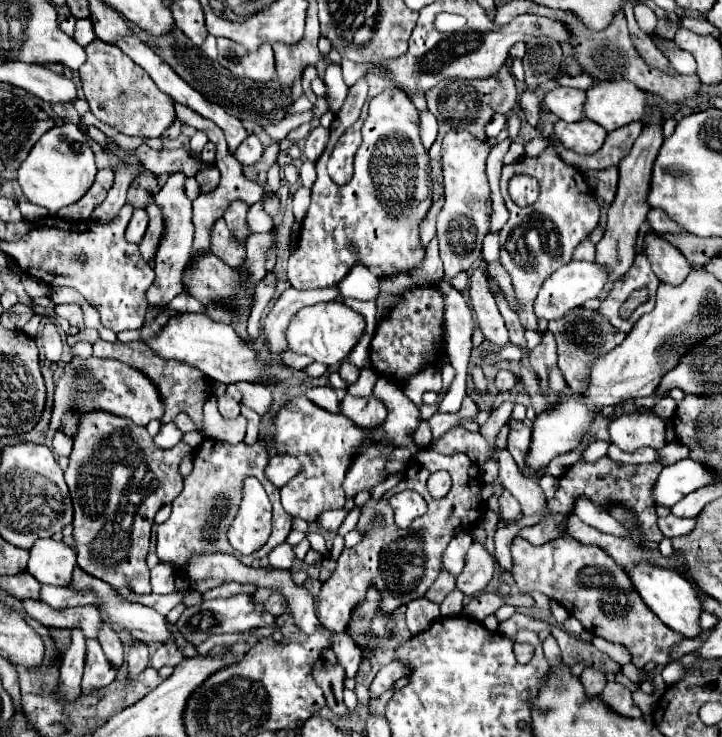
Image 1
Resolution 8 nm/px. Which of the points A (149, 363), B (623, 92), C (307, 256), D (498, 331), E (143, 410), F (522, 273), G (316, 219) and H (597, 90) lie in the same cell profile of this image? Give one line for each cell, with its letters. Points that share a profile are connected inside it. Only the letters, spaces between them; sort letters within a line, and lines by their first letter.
A
B H
C G
D
E
F

